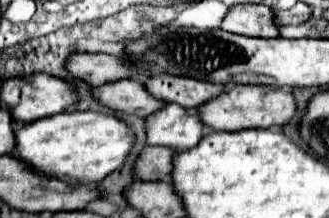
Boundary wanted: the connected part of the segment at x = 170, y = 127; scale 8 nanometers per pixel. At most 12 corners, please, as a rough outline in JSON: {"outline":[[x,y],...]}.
{"outline":[[165,105],[145,117],[147,145],[187,151],[205,133],[197,109]]}

